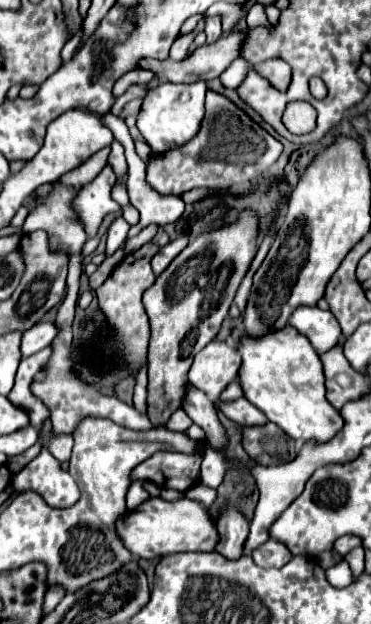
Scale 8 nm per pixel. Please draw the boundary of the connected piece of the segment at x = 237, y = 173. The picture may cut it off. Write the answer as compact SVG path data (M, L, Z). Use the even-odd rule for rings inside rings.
M208 91L208 95L206 95L206 119L202 121L200 133L190 143L186 143L186 147L180 147L178 151L168 151L168 153L152 157L148 161L148 179L150 179L150 185L158 193L164 193L164 195L166 193L182 195L184 191L190 191L190 189L196 189L196 187L228 189L228 187L234 187L234 185L248 183L248 181L256 179L258 175L262 175L270 165L274 165L278 161L280 153L282 153L280 141L276 141L262 127L258 127L248 115L244 115L226 97Z

